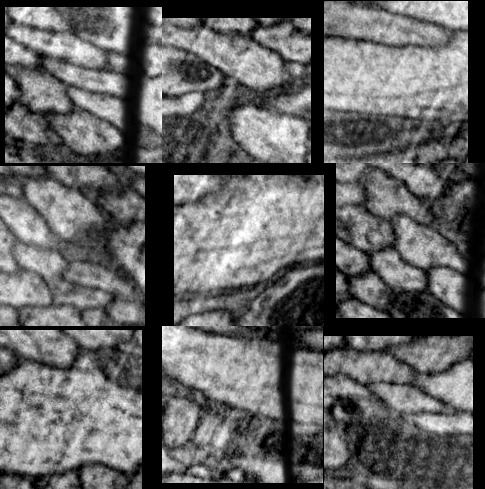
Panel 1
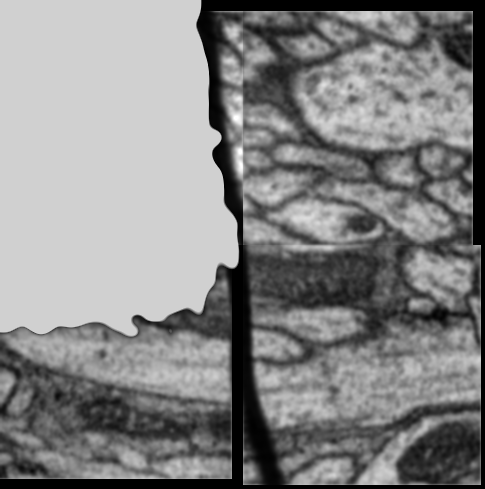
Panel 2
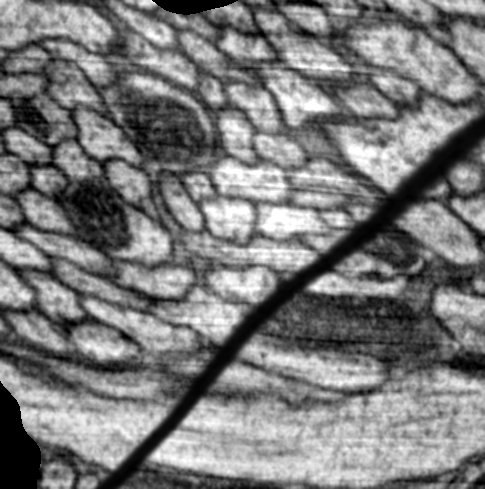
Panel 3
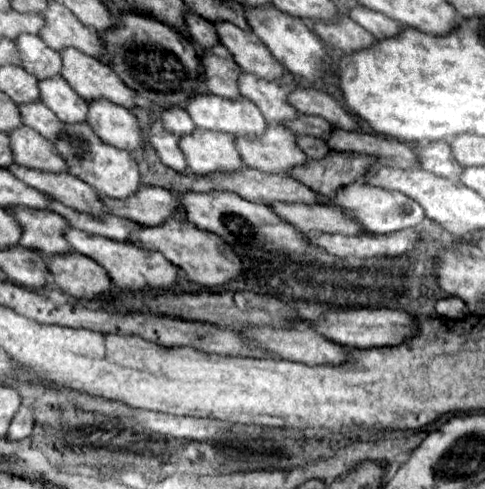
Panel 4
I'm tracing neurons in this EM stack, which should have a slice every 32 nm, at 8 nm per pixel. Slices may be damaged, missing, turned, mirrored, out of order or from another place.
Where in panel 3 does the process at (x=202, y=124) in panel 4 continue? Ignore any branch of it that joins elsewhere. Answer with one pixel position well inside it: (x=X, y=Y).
(x=266, y=183)

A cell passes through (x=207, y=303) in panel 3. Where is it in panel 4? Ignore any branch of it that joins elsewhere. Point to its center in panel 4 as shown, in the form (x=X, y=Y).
(x=207, y=259)

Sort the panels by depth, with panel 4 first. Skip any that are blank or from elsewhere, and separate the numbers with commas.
4, 2, 1, 3

